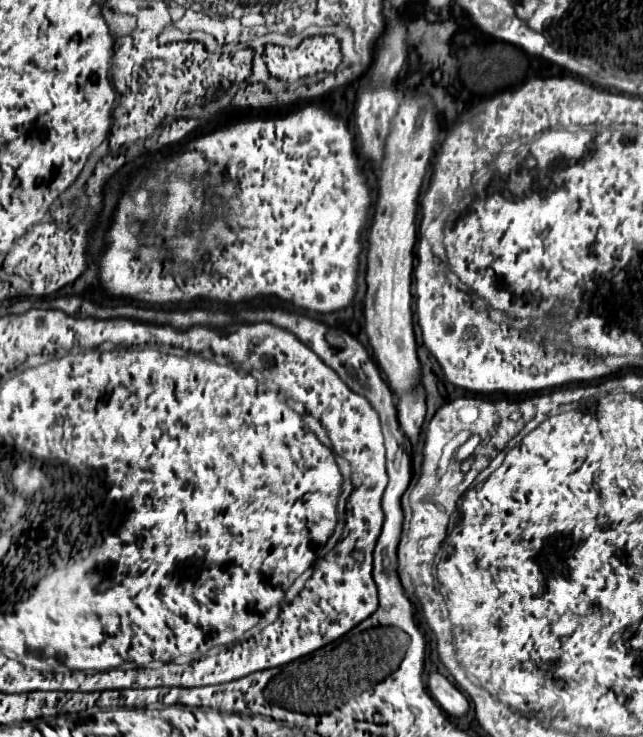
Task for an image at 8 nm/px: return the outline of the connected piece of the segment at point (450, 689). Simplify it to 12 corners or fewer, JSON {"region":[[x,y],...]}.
{"region":[[429,674],[437,704],[455,718],[469,710],[467,696],[443,674]]}

